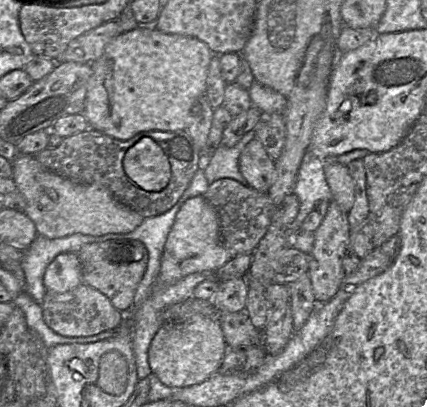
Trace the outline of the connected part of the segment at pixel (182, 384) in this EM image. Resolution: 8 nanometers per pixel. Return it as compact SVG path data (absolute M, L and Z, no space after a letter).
M192 316L173 327L162 328L152 339L149 349L149 364L153 374L167 387L181 390L199 385L216 373L222 373L223 360L228 349L218 317Z

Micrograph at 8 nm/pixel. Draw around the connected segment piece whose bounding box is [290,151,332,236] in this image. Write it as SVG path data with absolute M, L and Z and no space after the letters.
M307 151L298 170L294 192L299 200L298 215L290 228L290 236L319 201L332 201L332 193L325 177L324 159Z

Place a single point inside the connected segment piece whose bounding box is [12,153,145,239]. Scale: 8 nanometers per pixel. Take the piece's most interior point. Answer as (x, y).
(58, 207)

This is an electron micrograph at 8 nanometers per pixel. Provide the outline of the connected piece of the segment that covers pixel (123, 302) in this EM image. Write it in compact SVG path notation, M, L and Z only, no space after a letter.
M109 240L84 245L77 256L82 266L83 284L100 291L117 310L129 314L148 266L149 253L145 245L137 240Z

